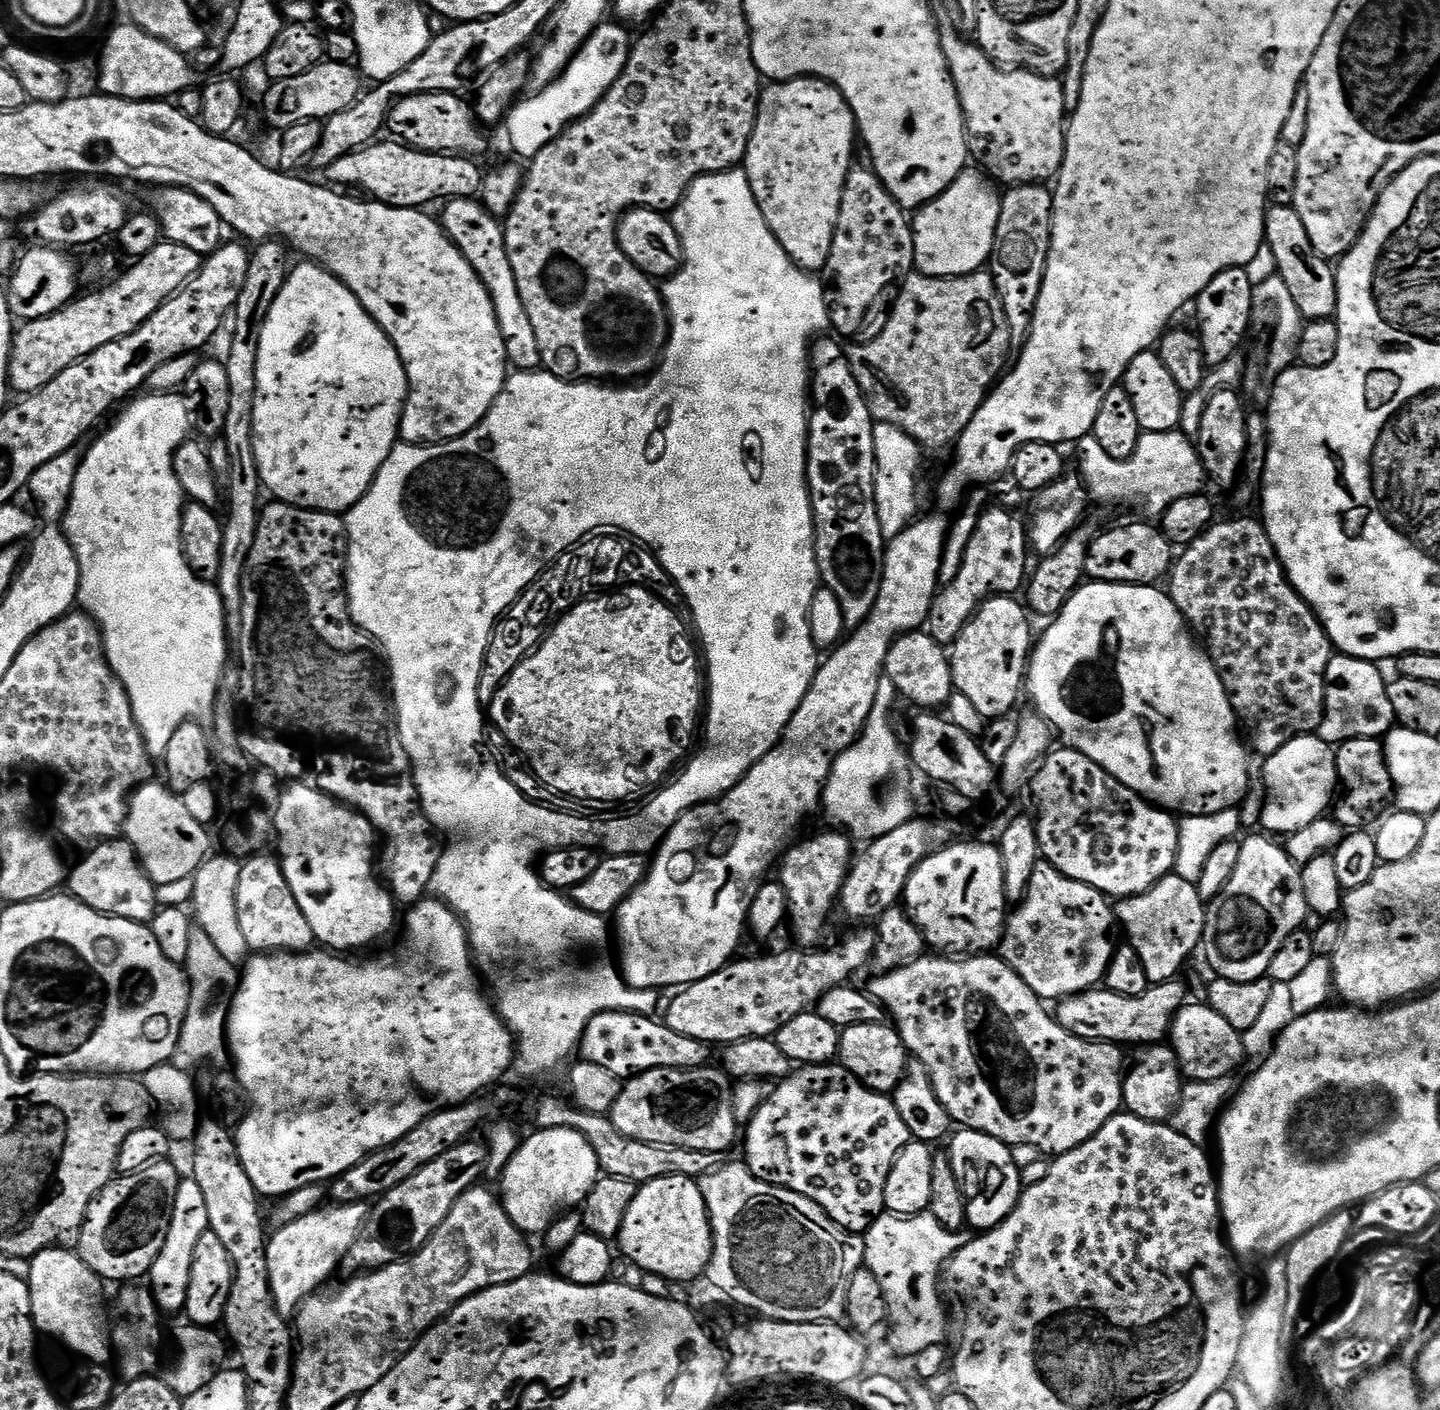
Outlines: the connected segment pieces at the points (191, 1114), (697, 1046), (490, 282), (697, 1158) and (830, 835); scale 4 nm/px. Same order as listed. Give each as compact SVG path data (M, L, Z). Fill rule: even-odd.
M212 1016L212 1020L184 1020L180 1031L180 1041L176 1047L174 1063L159 1064L154 1070L143 1073L142 1079L150 1094L153 1105L164 1115L162 1127L173 1141L191 1141L202 1127L200 1121L200 1100L198 1084L191 1080L180 1068L196 1068L199 1064L220 1064L229 1059L226 1029L228 1020L220 1020L220 1016ZM177 1064L180 1068L175 1068Z
M603 1012L590 1018L580 1039L579 1059L594 1062L594 1066L606 1066L621 1078L655 1068L702 1068L709 1063L707 1043L684 1037L659 1019L652 1019L656 1018L638 1012Z
M449 199L443 205L442 223L445 232L462 250L464 257L482 278L487 286L490 298L494 302L494 310L498 314L498 324L502 326L502 336L506 342L508 363L513 369L522 372L535 372L541 367L538 337L534 334L534 325L530 323L530 314L526 314L526 306L522 306L522 294L518 294L518 282L514 282L514 269L510 266L510 258L506 254L506 238L503 223L493 216L479 199Z
M544 1096L536 1104L536 1125L541 1128L574 1128L594 1146L596 1156L600 1160L600 1171L606 1176L617 1176L633 1180L637 1186L649 1184L654 1178L663 1176L691 1176L699 1178L719 1168L722 1156L719 1152L699 1152L682 1146L642 1142L638 1138L628 1138L614 1126L607 1115L599 1112L583 1112L575 1104L560 1096Z
M840 830L832 831L836 832L820 832L801 844L793 843L785 851L779 865L781 868L778 883L786 890L790 928L792 924L793 934L804 946L816 946L821 943L820 935L832 916L832 907L836 908L841 899L845 880L849 878L849 869L854 864L852 844L844 837L847 835Z

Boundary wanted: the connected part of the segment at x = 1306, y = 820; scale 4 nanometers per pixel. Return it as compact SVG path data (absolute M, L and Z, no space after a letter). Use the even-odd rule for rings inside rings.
M1318 734L1299 736L1286 746L1282 746L1272 756L1267 757L1264 763L1264 788L1268 791L1268 801L1264 804L1263 831L1268 834L1284 832L1291 834L1302 830L1302 826L1310 826L1310 822L1321 819L1324 812L1332 804L1332 795L1338 792L1338 777L1336 775L1336 754L1333 745L1328 744Z

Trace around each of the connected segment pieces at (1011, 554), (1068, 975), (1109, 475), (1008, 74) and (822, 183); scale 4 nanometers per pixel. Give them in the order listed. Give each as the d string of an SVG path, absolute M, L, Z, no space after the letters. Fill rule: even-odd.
M989 507L980 515L978 526L974 530L974 538L970 538L970 546L966 546L966 558L962 558L962 570L958 570L958 578L954 582L943 585L932 598L930 614L926 621L926 631L934 642L945 646L956 643L958 634L970 622L976 609L990 596L1011 596L1025 587L1026 577L1030 572L1028 564L1030 541L1026 524L1012 512L1004 508Z
M1041 862L1034 866L1030 886L1023 900L1015 905L1016 912L1007 917L1004 935L998 945L1004 960L1045 1002L1059 1002L1065 996L1077 996L1097 987L1107 977L1112 958L1116 955L1117 941L1112 941L1112 931L1117 931L1118 921L1109 897L1089 884L1066 878L1054 865Z
M1183 431L1145 432L1141 435L1134 454L1125 460L1112 458L1102 450L1098 438L1091 434L1078 441L1080 448L1080 469L1082 477L1093 501L1102 500L1114 504L1133 504L1145 508L1152 518L1159 517L1178 498L1198 494L1205 487L1204 464L1196 452L1195 443L1183 436Z
M944 34L940 41L964 111L971 159L1004 186L1051 181L1064 161L1063 83L1056 76L1043 76L1026 68L1002 70L979 43L971 44L960 36Z
M799 76L793 80L777 80L761 91L754 134L748 153L744 156L743 171L748 173L750 190L766 218L766 226L778 238L789 258L805 270L823 269L830 258L838 210L842 206L842 190L854 166L852 155L858 148L856 118L846 98L830 82L817 76Z

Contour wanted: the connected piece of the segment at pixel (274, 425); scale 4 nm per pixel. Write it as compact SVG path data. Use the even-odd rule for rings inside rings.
M303 263L297 268L295 265L289 271L282 290L278 290L278 298L274 298L274 306L270 306L270 314L266 314L266 326L262 326L262 342L258 342L258 386L254 398L254 458L258 462L261 485L267 491L269 488L279 503L309 508L312 512L344 514L364 497L382 462L386 462L386 458L400 440L400 419L404 416L404 403L408 397L408 375L398 350L392 345L382 326L378 326L378 322L374 322L362 302L358 302L355 294L319 264Z

